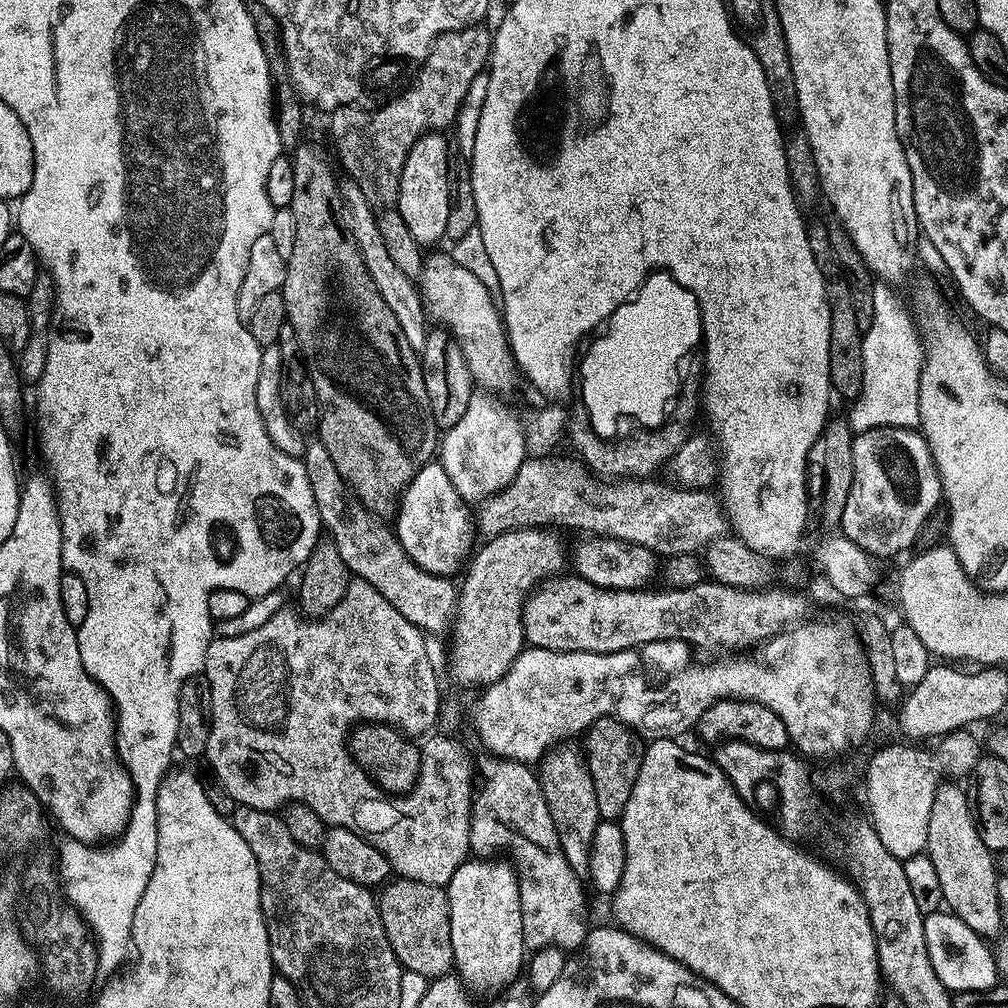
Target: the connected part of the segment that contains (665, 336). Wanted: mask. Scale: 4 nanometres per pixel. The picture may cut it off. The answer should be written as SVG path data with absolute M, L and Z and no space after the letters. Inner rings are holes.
M652 272L639 292L614 310L607 328L608 333L597 335L588 353L578 360L578 396L586 404L592 428L612 432L616 428L612 420L620 412L636 416L644 424L652 424L652 416L660 420L660 412L665 412L664 400L676 388L676 356L680 352L691 353L695 344L697 347L701 343L700 303L668 272Z

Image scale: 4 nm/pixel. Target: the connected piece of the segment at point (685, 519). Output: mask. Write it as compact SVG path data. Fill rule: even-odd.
M575 455L572 456L564 456L559 460L559 462L552 458L534 458L534 456L527 457L522 466L519 467L518 474L515 475L514 479L512 479L510 483L503 488L503 490L499 491L498 494L491 495L490 498L477 503L476 508L479 508L479 512L478 510L476 512L477 531L479 533L481 531L483 533L483 537L491 538L500 533L508 532L510 529L550 526L552 525L550 523L555 522L556 525L564 528L586 530L585 532L590 533L591 535L610 536L618 540L629 541L631 544L646 546L649 550L662 558L699 553L701 550L707 548L709 544L713 544L714 541L721 539L721 537L729 531L730 525L724 511L723 503L721 503L718 499L715 491L705 490L703 488L685 488L672 484L669 484L670 486L668 486L666 484L656 482L657 480L652 478L620 478L617 480L604 481L601 477L594 475L583 461L580 461Z

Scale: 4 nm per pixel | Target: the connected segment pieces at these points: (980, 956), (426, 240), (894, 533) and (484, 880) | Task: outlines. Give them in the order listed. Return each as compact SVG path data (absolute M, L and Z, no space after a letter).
M947 910L929 912L924 917L924 929L930 962L949 992L985 992L997 987L998 973L993 951L984 945L987 944L985 937L970 930L962 918Z
M428 132L424 136L418 138L418 142L414 142L414 146L410 150L410 154L406 156L406 166L402 166L402 178L400 179L400 189L396 195L394 201L395 211L402 214L402 222L406 222L407 228L410 230L410 234L414 236L414 242L418 246L425 246L424 244L436 244L441 239L442 241L446 236L446 217L450 214L450 194L448 193L448 165L450 163L450 157L448 157L448 142L450 146L450 140L446 137L447 135L441 134L440 132Z
M877 428L874 432L853 435L854 442L854 482L850 486L850 498L846 498L846 510L842 510L839 531L854 546L867 552L873 558L896 556L904 552L920 536L924 523L932 516L932 511L942 500L940 475L936 473L936 463L923 435L916 430Z
M469 858L464 861L458 870L454 870L454 878L446 885L448 893L448 905L450 906L450 946L452 947L452 962L455 971L461 980L473 993L492 992L491 994L503 993L504 989L521 975L526 964L526 945L522 934L522 902L520 901L520 882L516 878L516 869L512 867L507 859L500 858Z

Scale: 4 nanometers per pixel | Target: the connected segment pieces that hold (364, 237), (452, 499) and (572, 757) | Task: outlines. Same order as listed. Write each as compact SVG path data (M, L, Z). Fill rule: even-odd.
M348 180L341 187L341 196L344 197L344 215L346 226L354 235L354 240L358 244L359 253L366 265L367 273L370 274L371 281L376 285L379 294L386 301L386 306L394 313L398 324L402 326L402 332L406 337L406 342L410 343L410 348L422 354L426 348L426 338L429 334L427 313L424 311L423 300L420 297L419 289L408 275L403 274L387 253L386 244L382 239L377 213L373 213L374 206L366 198L365 194L355 181Z
M429 462L418 470L418 474L407 484L400 494L398 507L394 513L394 531L402 542L406 554L422 570L426 570L435 576L455 577L455 572L469 563L474 552L472 534L474 535L474 516L468 513L469 505L460 497L458 490L454 490L454 482L446 478L446 470L439 462Z
M561 742L544 753L538 764L538 775L542 794L548 803L550 818L554 818L554 830L558 830L558 838L562 852L566 854L566 862L575 870L576 875L584 878L590 866L590 846L594 842L594 830L600 825L598 810L598 794L594 794L594 780L590 778L588 763L584 761L584 753L572 742Z

